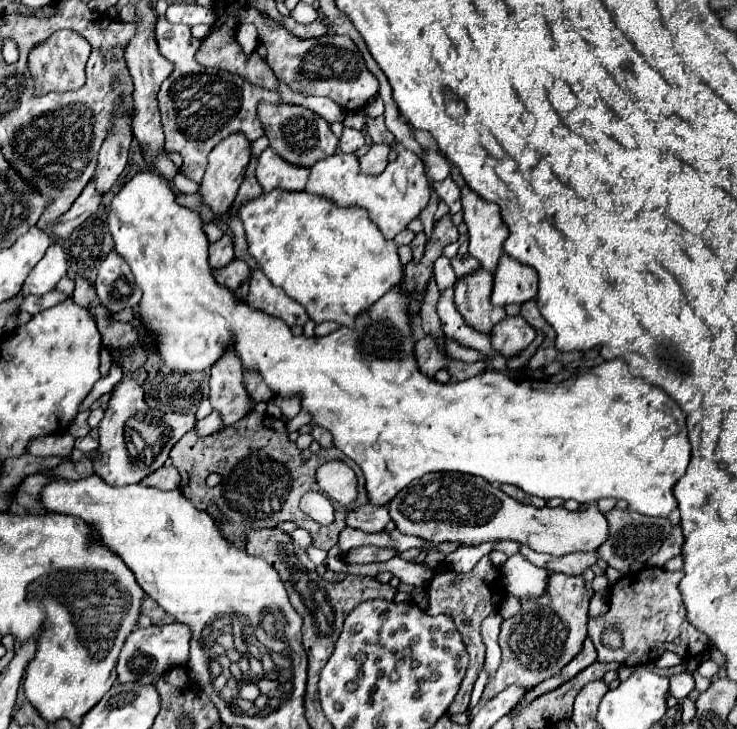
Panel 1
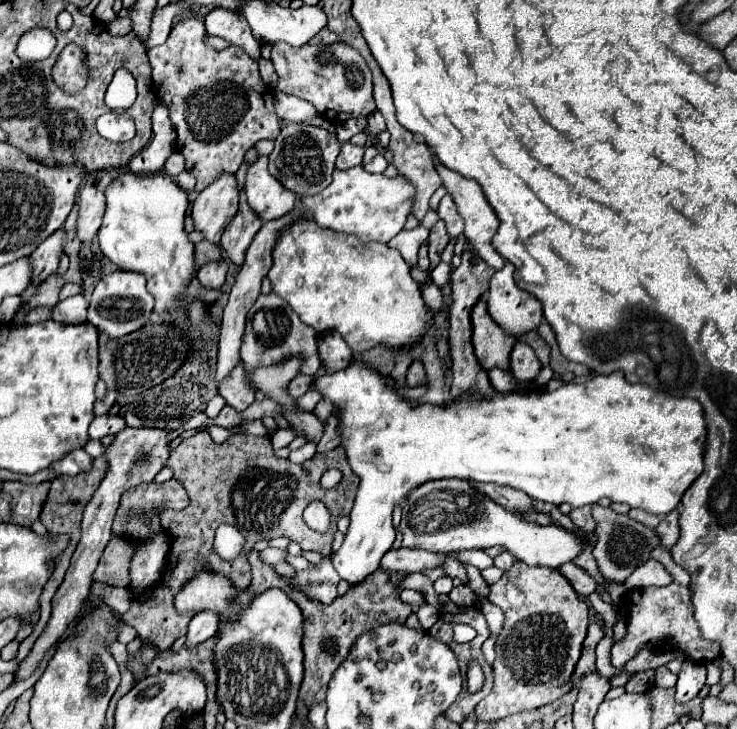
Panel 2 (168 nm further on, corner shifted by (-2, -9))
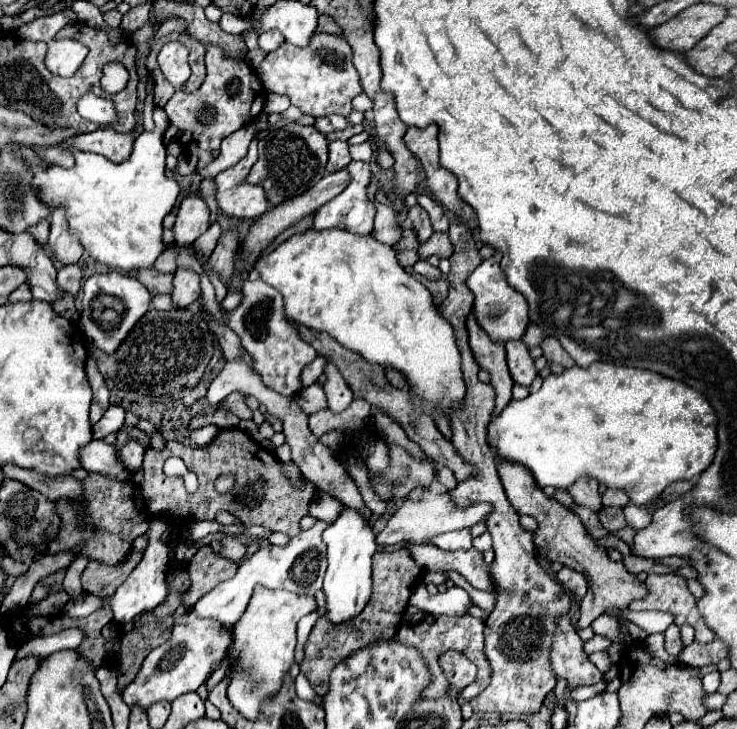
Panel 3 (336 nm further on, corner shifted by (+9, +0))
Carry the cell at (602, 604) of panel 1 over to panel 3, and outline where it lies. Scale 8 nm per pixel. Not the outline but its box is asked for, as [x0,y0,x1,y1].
[666,624,682,656]

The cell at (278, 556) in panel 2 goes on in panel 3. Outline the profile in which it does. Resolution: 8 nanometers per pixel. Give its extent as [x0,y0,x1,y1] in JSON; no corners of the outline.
[220,534,246,560]

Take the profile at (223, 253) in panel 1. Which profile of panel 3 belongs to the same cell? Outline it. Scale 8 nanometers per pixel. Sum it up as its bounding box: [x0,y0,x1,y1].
[172,268,202,308]

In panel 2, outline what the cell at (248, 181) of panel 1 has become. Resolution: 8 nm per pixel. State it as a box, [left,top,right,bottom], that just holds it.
[221,193,261,265]

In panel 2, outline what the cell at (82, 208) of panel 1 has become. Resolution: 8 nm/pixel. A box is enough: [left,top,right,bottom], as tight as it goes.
[29,229,65,285]

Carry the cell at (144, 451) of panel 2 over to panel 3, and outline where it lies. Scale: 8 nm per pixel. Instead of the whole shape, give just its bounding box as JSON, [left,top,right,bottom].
[118,440,144,472]

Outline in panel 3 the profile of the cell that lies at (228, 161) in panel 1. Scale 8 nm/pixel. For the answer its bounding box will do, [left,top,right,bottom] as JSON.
[172,192,210,244]

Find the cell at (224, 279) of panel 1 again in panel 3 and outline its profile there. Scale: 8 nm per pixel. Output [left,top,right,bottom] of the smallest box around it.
[132,270,174,296]

